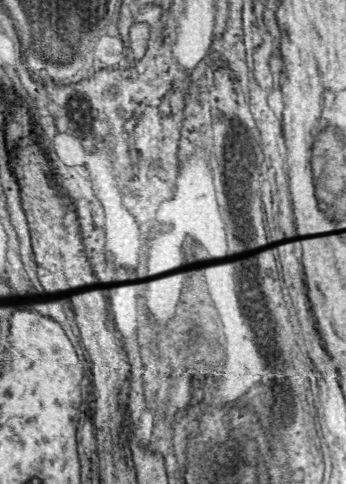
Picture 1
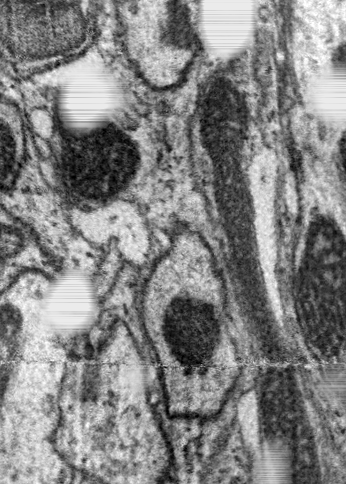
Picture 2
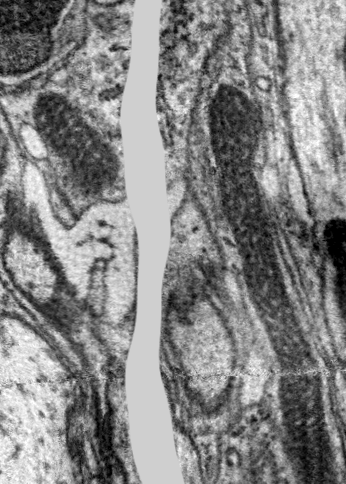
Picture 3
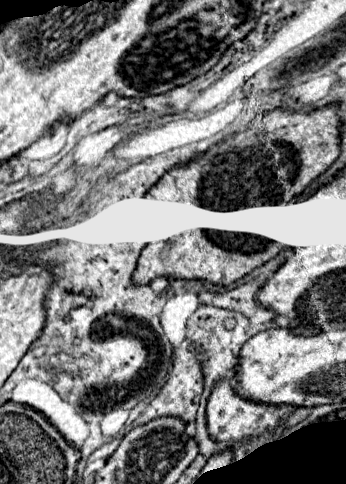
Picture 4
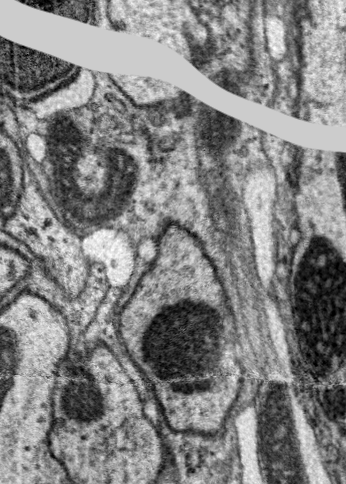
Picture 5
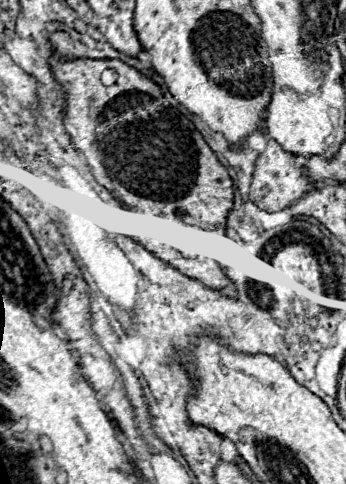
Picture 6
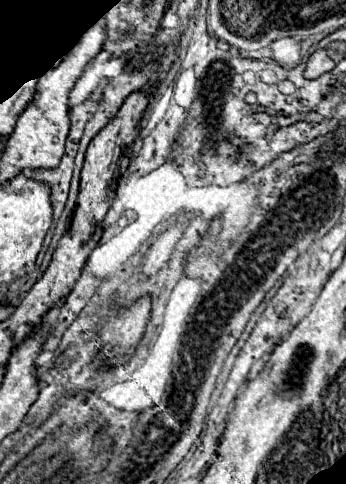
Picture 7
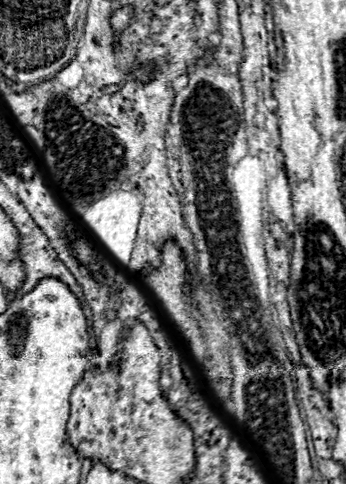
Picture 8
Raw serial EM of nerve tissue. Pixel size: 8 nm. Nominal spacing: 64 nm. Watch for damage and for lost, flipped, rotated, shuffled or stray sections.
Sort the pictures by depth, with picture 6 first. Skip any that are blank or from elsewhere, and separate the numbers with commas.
6, 4, 5, 2, 8, 3, 7, 1

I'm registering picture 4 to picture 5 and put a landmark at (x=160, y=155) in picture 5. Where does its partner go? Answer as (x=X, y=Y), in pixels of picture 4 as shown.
(x=83, y=294)

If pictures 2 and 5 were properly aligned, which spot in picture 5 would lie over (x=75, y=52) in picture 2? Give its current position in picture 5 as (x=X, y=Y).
(x=68, y=74)

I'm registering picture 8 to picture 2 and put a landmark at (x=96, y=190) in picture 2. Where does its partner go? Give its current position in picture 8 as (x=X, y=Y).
(x=85, y=197)

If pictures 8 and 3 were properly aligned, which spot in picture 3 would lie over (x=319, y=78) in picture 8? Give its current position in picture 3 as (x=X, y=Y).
(x=331, y=81)

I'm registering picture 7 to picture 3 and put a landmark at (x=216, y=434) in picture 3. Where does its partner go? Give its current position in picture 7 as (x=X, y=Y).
(x=69, y=401)

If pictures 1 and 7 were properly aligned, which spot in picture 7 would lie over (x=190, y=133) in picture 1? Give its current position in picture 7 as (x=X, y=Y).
(x=284, y=155)

